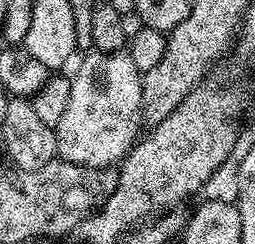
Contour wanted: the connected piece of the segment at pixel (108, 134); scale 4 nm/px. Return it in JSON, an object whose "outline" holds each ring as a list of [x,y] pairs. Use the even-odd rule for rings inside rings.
{"outline":[[[91,50],[84,56],[87,57],[71,76],[71,97],[65,114],[61,114],[61,122],[53,125],[57,156],[81,166],[110,169],[124,160],[140,135],[143,81],[126,51]]]}

